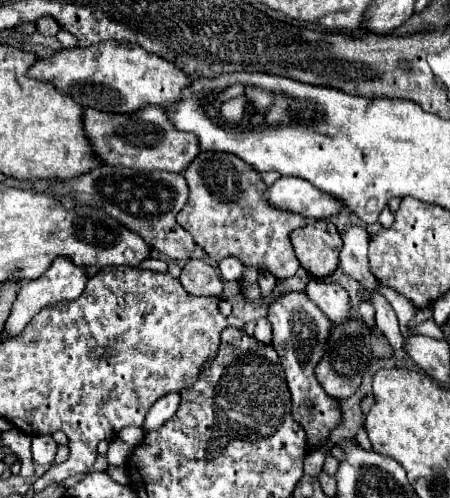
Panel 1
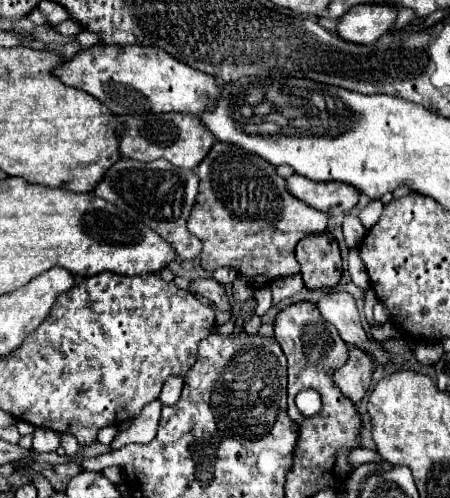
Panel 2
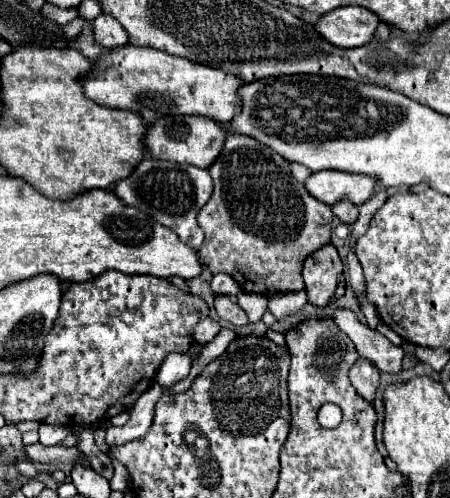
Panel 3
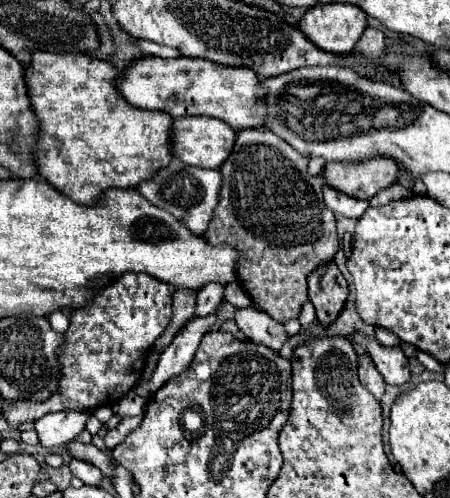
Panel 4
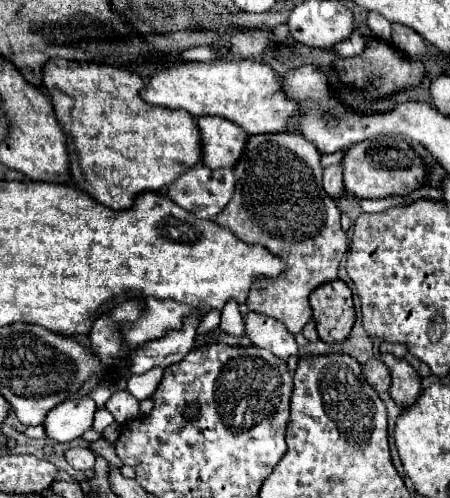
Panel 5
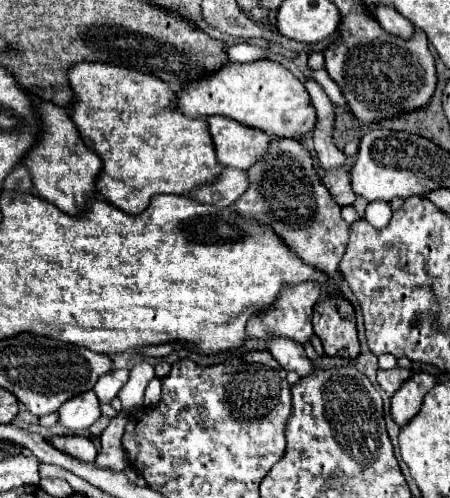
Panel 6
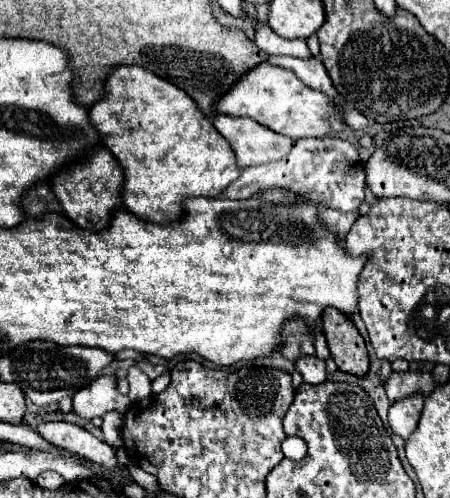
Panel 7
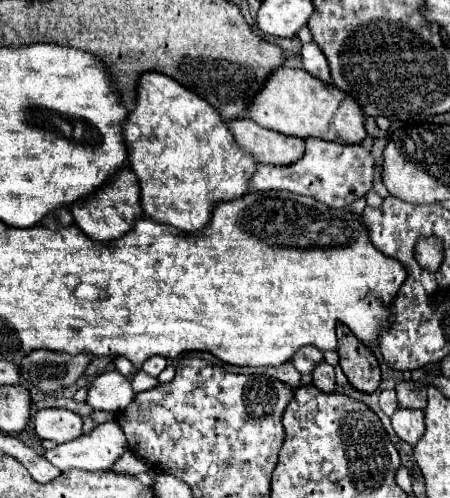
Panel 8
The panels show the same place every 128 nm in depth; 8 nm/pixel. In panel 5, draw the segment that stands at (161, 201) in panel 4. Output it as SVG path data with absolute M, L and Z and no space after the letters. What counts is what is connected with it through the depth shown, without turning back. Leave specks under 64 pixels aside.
M202 164L188 168L186 172L182 172L182 176L178 176L170 186L166 186L162 190L162 194L166 198L170 198L174 204L184 208L186 212L192 212L200 220L212 220L228 204L228 200L232 198L232 192L234 192L234 172L232 172L232 168L210 170Z

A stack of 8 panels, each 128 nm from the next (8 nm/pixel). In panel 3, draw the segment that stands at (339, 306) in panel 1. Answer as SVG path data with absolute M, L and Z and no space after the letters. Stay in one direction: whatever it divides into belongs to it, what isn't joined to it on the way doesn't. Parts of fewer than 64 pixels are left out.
M338 308L332 316L336 326L354 342L356 352L370 360L380 372L396 374L402 366L402 348L394 346L380 332L364 326L350 308Z

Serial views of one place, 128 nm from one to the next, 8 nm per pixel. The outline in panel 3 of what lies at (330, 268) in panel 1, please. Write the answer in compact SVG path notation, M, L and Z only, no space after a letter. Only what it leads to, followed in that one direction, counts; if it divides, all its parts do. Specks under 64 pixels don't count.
M326 244L324 248L312 252L312 256L304 260L302 268L308 300L316 306L326 306L328 302L340 298L344 294L342 272L342 260L336 246Z

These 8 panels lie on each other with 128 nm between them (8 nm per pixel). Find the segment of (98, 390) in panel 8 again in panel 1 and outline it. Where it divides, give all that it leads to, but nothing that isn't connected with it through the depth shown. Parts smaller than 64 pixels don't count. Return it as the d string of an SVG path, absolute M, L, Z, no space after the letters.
M32 436L34 464L52 464L56 456L56 442L52 436Z

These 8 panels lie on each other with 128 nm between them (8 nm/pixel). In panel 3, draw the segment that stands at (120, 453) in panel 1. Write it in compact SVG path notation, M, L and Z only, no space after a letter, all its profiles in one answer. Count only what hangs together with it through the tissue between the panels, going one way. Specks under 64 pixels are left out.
M154 382L150 386L150 390L144 392L136 400L136 404L130 412L130 420L120 428L110 426L106 430L106 444L108 446L122 446L122 444L128 444L132 440L140 440L142 436L146 436L152 426L152 420L154 420L154 406L162 394L166 394L166 392Z

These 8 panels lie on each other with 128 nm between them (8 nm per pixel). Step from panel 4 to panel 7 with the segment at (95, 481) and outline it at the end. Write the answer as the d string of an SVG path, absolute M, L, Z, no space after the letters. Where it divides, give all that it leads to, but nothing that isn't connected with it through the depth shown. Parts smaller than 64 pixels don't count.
M48 422L48 424L40 424L38 432L54 446L68 450L72 454L78 454L86 460L92 460L108 470L118 470L122 472L122 476L128 476L128 470L125 466L118 466L114 450L106 444L100 442L98 438L94 438L90 432L86 432L84 428L76 426L76 424L68 424L68 422Z

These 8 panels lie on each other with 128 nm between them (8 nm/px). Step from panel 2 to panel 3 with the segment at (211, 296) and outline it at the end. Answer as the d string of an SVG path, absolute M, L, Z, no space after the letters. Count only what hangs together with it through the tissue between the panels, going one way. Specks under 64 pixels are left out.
M214 296L214 308L222 320L232 322L234 326L246 326L248 324L244 310L236 302L232 302L228 296Z

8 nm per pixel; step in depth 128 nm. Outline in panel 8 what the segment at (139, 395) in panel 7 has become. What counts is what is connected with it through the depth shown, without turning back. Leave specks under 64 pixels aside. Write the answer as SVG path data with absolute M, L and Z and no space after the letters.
M140 370L136 374L136 378L132 380L132 390L134 392L146 392L146 390L152 390L156 386L158 386L158 380L152 378L152 376L148 376L144 370Z

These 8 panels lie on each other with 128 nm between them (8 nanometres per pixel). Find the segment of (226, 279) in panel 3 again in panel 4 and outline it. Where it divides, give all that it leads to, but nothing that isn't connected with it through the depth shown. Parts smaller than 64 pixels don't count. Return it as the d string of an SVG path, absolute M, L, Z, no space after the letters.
M216 282L206 284L196 296L196 316L206 316L212 310L216 310L218 304L222 302L224 290L226 290L226 284L216 284Z

